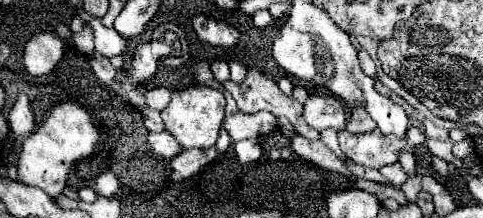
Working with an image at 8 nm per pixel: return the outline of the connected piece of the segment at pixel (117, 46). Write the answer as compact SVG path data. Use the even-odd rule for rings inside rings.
M92 17L90 21L86 21L86 25L94 31L94 47L98 53L106 57L122 55L122 51L126 49L126 39L120 37L114 27L104 27L100 17Z

